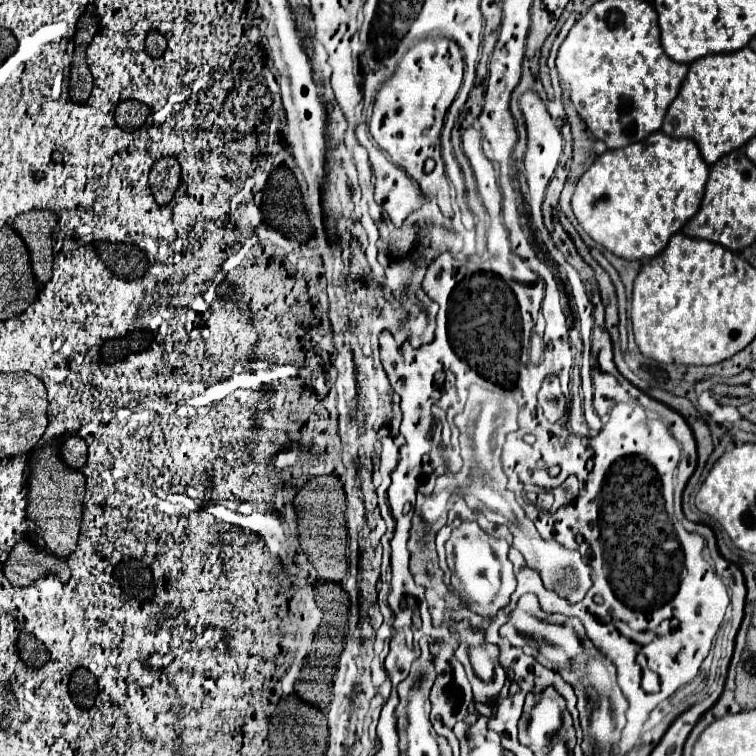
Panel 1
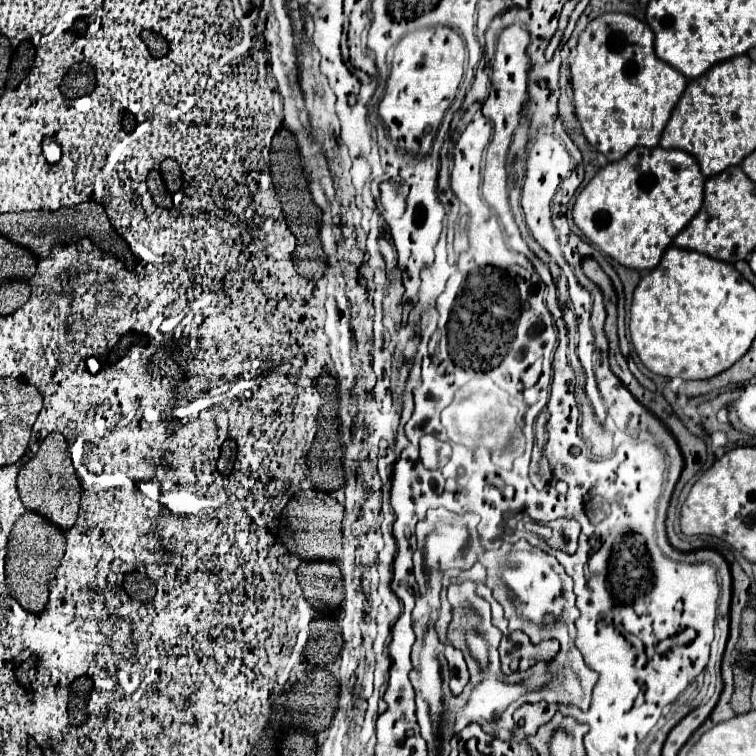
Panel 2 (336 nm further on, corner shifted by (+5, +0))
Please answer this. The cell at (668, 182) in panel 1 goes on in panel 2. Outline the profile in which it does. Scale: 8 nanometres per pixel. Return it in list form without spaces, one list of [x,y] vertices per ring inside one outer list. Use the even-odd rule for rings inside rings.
[[[661,146],[633,148],[625,158],[601,168],[593,180],[579,192],[573,206],[573,220],[585,238],[601,252],[633,270],[653,270],[665,248],[673,244],[673,238],[691,222],[699,212],[704,198],[705,176],[697,160],[683,150],[665,150]]]

